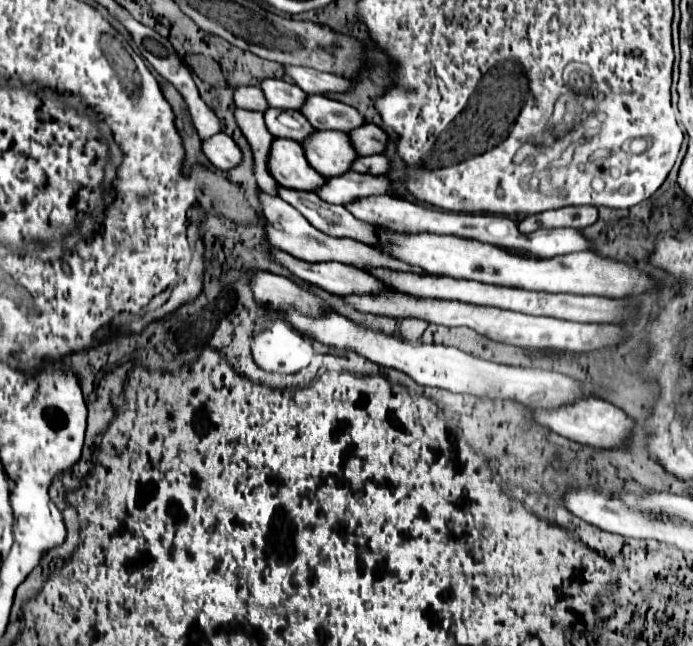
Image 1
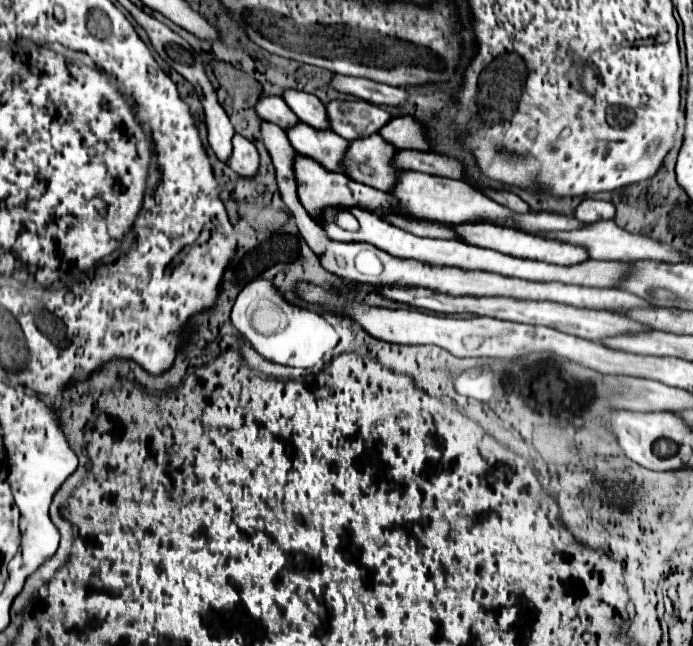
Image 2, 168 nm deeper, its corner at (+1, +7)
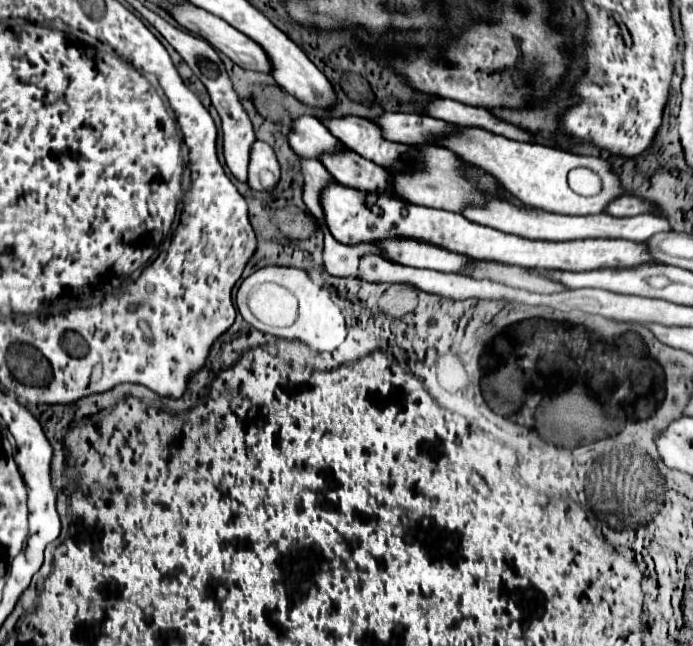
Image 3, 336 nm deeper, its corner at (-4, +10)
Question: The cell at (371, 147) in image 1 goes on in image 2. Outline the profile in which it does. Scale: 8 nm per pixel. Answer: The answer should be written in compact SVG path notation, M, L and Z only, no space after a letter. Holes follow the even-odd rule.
M401 116L401 118L389 120L389 124L385 124L385 128L381 128L379 136L385 142L393 144L397 150L403 150L403 148L429 150L429 144L425 140L425 130L411 116Z

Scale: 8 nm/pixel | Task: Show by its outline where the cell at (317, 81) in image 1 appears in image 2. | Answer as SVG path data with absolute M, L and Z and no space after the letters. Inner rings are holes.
M333 74L329 86L337 92L351 94L351 96L357 96L361 100L381 104L381 106L385 106L385 104L397 106L397 104L403 104L405 98L407 98L403 88L379 84L379 82L373 82L373 80L367 80L367 78L357 78L357 76Z

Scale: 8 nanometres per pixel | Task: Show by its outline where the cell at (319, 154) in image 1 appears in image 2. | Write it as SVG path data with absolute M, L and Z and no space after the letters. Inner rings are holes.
M377 134L365 140L351 140L349 156L341 162L341 170L353 180L385 192L395 184L395 176L399 174L399 170L389 164L393 154L395 148Z

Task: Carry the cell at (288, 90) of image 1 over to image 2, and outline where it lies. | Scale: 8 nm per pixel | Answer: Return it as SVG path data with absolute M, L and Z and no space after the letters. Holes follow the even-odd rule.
M287 88L283 90L283 100L287 102L287 106L297 114L297 118L313 128L329 128L327 124L327 112L323 102L315 96L315 94L307 94L295 88Z

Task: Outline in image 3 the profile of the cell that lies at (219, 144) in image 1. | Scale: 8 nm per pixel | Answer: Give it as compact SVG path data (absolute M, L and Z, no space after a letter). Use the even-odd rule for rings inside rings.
M256 141L252 147L252 159L250 159L250 175L248 185L254 191L272 191L280 181L280 163L276 159L274 149L264 143Z

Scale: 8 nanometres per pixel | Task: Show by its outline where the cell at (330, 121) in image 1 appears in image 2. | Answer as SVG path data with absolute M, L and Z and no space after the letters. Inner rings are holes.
M331 100L327 106L329 128L345 140L355 140L375 134L391 116L365 100Z

